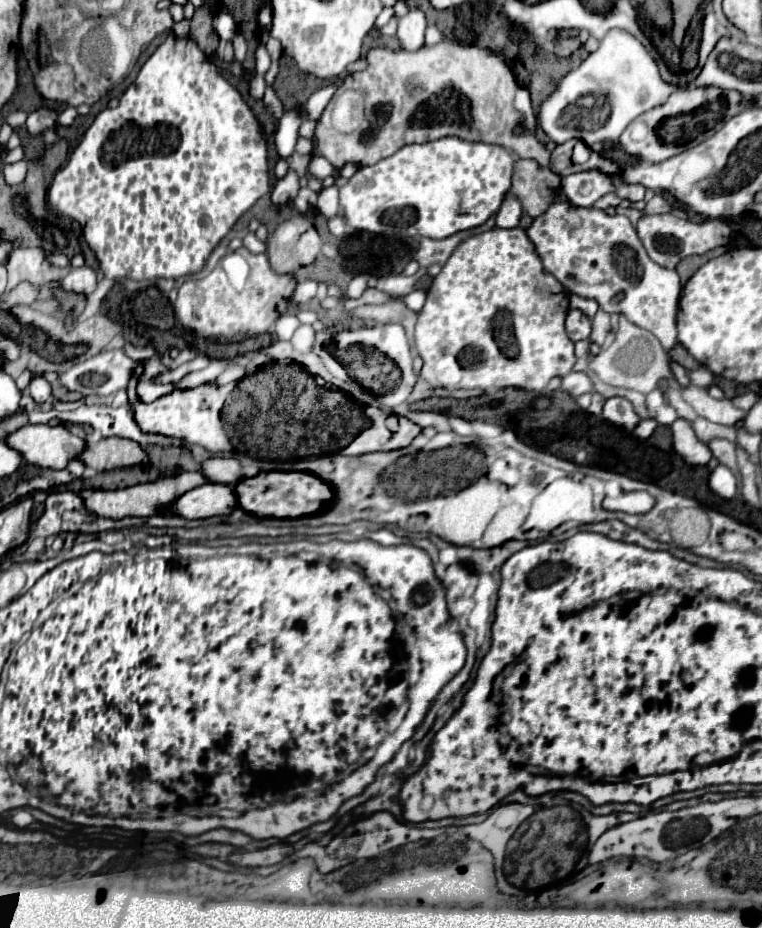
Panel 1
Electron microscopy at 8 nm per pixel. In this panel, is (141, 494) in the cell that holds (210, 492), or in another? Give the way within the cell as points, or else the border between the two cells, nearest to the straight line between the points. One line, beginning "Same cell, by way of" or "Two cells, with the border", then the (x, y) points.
Two cells, with the border (167, 512), (170, 509), (170, 504), (173, 504), (174, 500), (179, 499), (181, 495), (195, 487), (200, 487), (210, 482)

